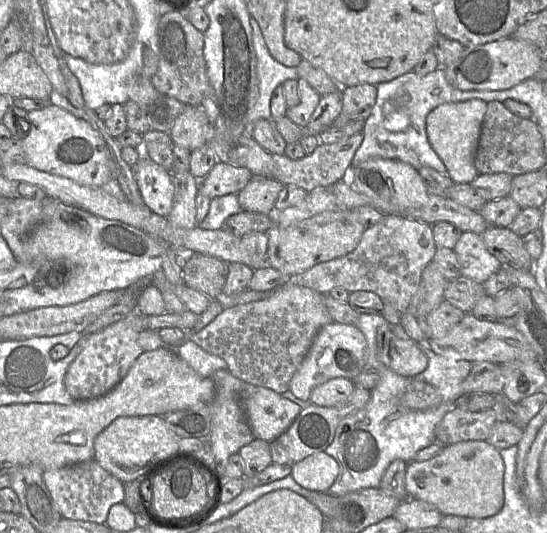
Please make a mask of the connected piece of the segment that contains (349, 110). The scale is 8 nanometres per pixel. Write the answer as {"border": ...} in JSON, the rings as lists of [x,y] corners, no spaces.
{"border":[[[359,84],[341,87],[342,110],[331,128],[341,128],[350,120],[366,120],[372,113],[377,99],[377,86]]]}

